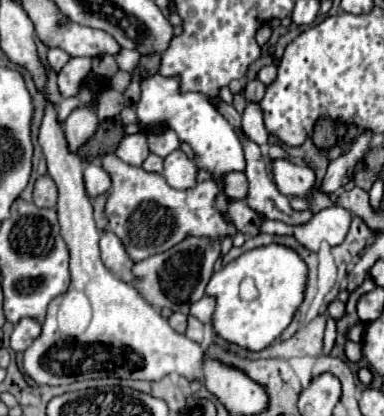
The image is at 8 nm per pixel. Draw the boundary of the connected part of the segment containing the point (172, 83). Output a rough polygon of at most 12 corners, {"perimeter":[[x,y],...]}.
{"perimeter":[[181,77],[141,81],[137,123],[173,129],[217,183],[243,171],[237,133]]}

